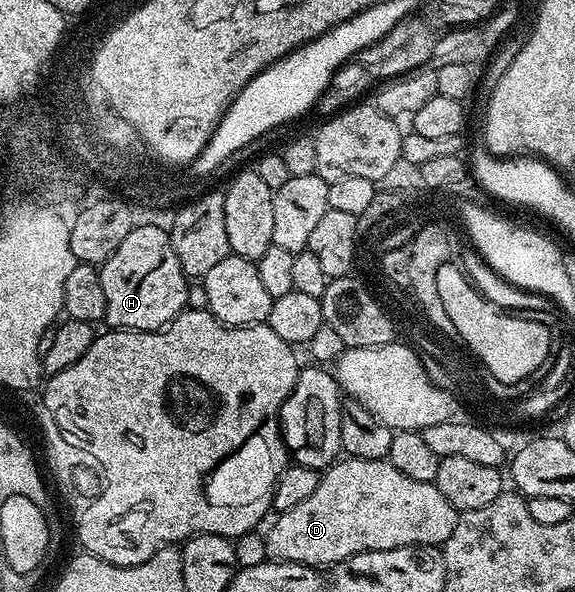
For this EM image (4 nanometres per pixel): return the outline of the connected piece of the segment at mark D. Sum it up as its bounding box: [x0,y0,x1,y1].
[266,457,458,567]

